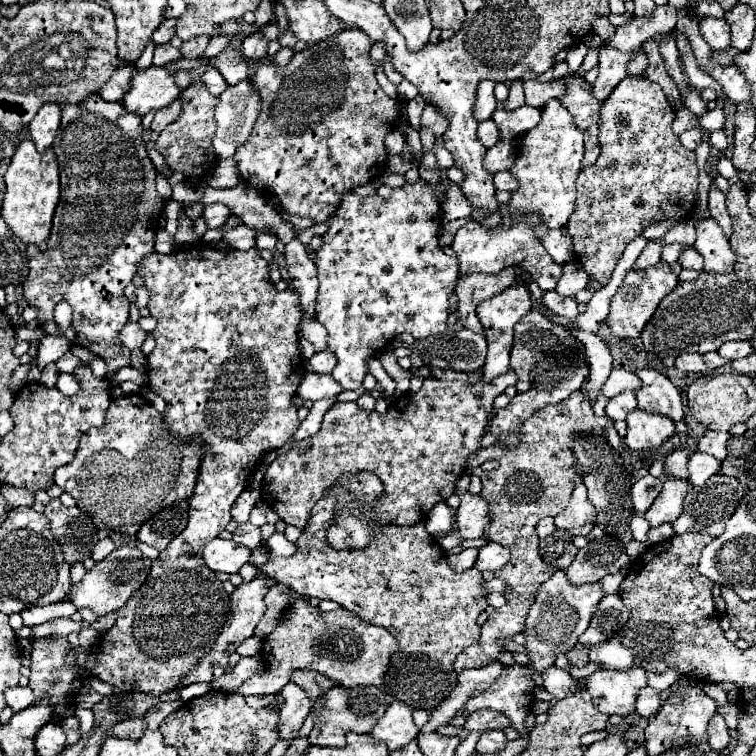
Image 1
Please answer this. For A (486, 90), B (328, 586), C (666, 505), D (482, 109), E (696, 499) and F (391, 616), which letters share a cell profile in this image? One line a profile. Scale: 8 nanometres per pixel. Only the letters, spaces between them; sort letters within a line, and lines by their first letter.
A D
B F
C
E

